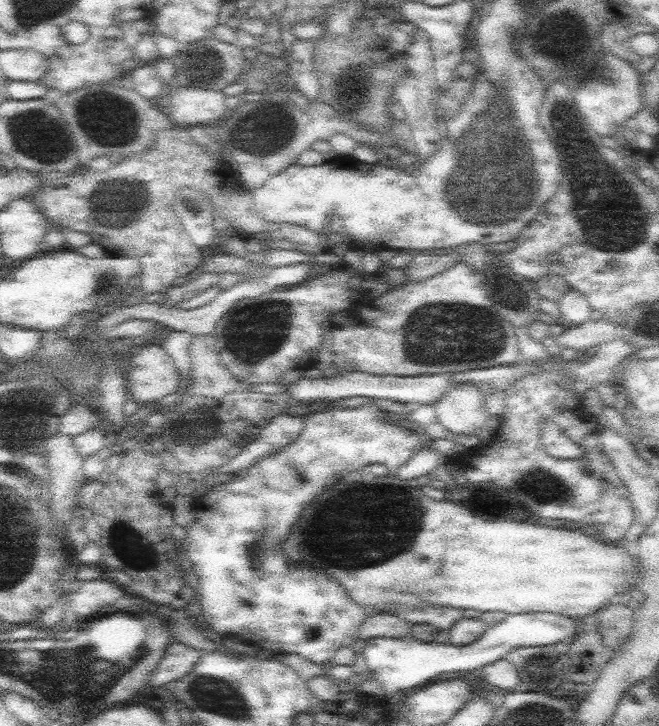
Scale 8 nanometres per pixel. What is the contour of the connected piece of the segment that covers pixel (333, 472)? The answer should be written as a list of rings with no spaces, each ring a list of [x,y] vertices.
[[[385,403],[379,406],[366,404],[360,408],[340,407],[308,415],[303,432],[292,444],[276,454],[264,456],[248,470],[232,472],[234,478],[230,482],[210,487],[206,494],[194,494],[196,520],[186,529],[185,537],[174,537],[174,546],[176,549],[185,546],[184,539],[187,541],[192,572],[189,577],[184,572],[183,575],[198,590],[196,600],[202,605],[202,620],[194,619],[198,628],[202,627],[212,637],[233,635],[243,643],[258,646],[266,654],[298,654],[320,665],[328,664],[340,648],[360,644],[360,625],[367,617],[364,608],[336,578],[328,578],[310,568],[294,570],[294,566],[286,562],[282,544],[304,506],[324,488],[342,482],[343,473],[358,472],[370,464],[384,464],[391,474],[406,466],[408,460],[423,448],[419,432],[387,423],[393,415],[386,407]]]

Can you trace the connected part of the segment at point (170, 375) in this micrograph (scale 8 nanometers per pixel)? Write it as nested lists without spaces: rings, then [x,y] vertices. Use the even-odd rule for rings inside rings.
[[[150,343],[140,348],[132,358],[127,373],[130,398],[140,406],[159,402],[178,391],[180,376],[180,370],[164,345]]]

